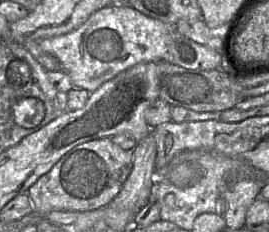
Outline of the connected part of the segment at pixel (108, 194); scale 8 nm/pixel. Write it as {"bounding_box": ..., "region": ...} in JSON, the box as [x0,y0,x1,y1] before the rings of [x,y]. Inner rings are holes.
{"bounding_box":[27,138,133,215],"region":[[[101,138],[80,144],[63,155],[54,166],[27,190],[34,211],[46,215],[52,211],[87,212],[106,207],[119,193],[133,164],[133,151],[117,146],[111,138]]]}

